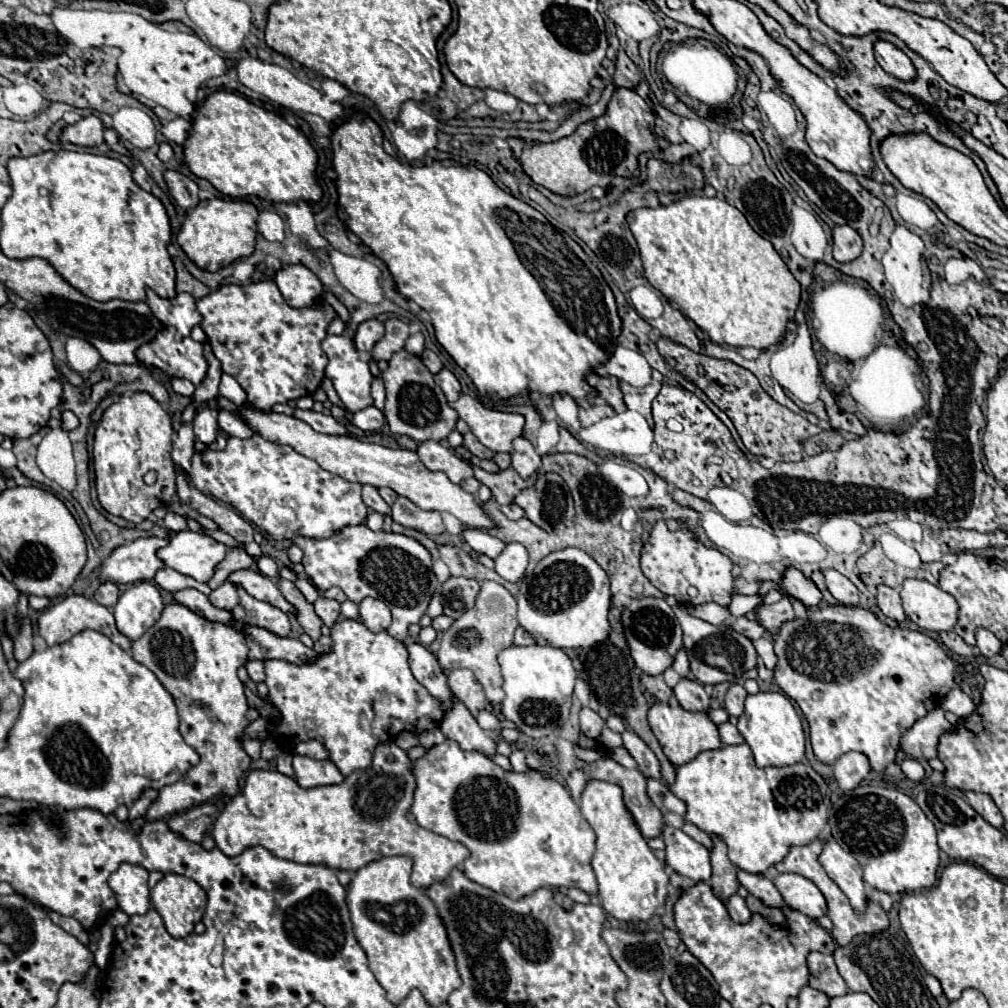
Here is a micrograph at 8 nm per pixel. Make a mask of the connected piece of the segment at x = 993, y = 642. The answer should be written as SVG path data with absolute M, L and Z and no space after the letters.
M987 628L977 630L977 646L979 646L981 654L987 658L1001 656L1001 652L1003 652L1003 642L993 632L989 632Z

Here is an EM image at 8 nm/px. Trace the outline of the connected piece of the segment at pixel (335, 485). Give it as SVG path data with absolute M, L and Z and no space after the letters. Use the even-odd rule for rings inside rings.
M253 434L247 440L227 438L227 448L221 452L207 450L203 456L195 454L191 460L191 482L207 496L213 496L233 506L241 516L245 516L245 520L253 522L257 528L273 532L271 536L275 540L285 540L285 538L293 540L295 536L329 538L345 526L363 524L367 518L367 506L361 500L361 484L353 484L349 480L343 480L341 476L333 476L331 472L325 472L315 460L297 454L289 446L279 446L275 442L269 442L259 434ZM283 508L293 510L295 520L285 518L287 514L281 514Z

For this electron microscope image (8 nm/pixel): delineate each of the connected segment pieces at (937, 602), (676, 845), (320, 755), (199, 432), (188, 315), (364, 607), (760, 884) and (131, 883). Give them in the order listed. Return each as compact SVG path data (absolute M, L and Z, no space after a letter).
M905 580L901 584L903 610L923 630L949 632L957 624L957 600L927 580Z
M665 826L661 838L665 840L665 852L667 852L667 864L691 880L705 880L711 878L711 862L709 862L709 850L689 838L683 830L677 830L673 826Z
M317 740L299 742L299 744L295 746L295 754L299 754L299 756L309 756L309 758L315 758L315 760L325 760L325 758L327 758L327 752L325 752L323 744L317 742Z
M204 408L201 412L197 412L197 416L193 418L193 430L195 430L195 438L203 444L213 444L217 440L217 436L221 434L219 428L218 411L211 408Z
M149 288L145 302L163 324L175 326L181 336L189 336L191 328L201 324L201 314L197 312L195 298L191 294L181 292L173 298L161 298Z
M365 598L359 604L359 614L361 614L363 624L373 632L387 630L391 624L391 612L389 612L387 604L377 598Z
M737 870L737 880L749 890L749 894L761 898L765 904L777 906L777 908L783 906L783 898L781 898L777 886L765 874L751 874L745 870Z
M121 864L111 876L109 886L113 888L119 908L129 914L145 914L151 908L151 896L147 886L149 872L139 864Z

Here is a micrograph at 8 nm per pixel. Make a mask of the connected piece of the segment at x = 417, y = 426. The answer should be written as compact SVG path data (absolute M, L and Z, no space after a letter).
M405 348L395 352L389 360L389 368L383 372L383 382L387 390L385 398L385 418L393 434L405 434L417 442L443 440L455 430L457 412L449 406L443 390L435 384L433 374L425 368L419 356L409 354Z

